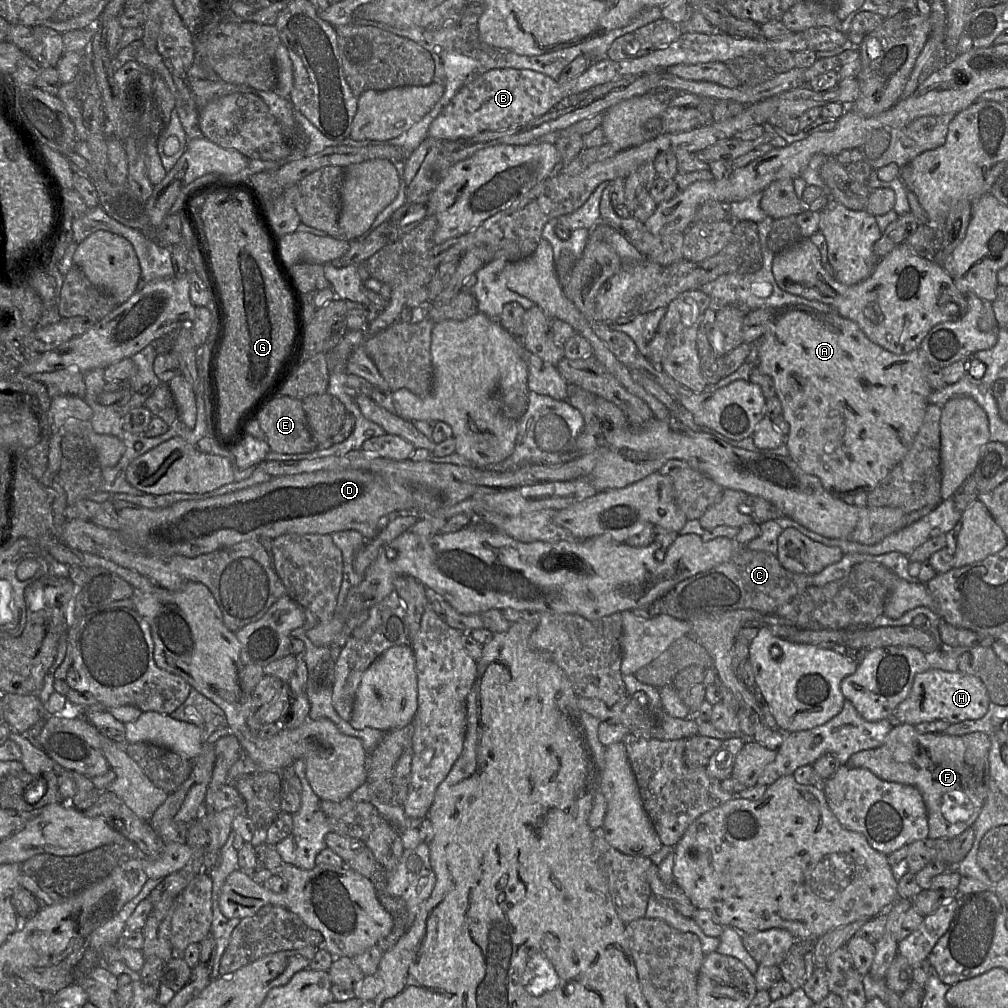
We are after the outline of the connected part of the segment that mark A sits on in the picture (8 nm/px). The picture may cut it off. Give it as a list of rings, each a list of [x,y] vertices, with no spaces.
[[[795,305],[787,308],[778,308],[773,311],[774,317],[765,333],[761,337],[758,370],[773,379],[776,396],[782,404],[781,416],[789,424],[789,433],[785,437],[785,444],[789,451],[789,457],[806,473],[818,477],[825,489],[842,494],[855,494],[858,491],[870,491],[874,489],[889,472],[903,459],[911,447],[922,424],[928,396],[932,389],[927,381],[928,361],[919,347],[907,354],[897,355],[891,353],[879,345],[871,342],[852,320],[840,316],[837,311],[823,313],[805,305]]]

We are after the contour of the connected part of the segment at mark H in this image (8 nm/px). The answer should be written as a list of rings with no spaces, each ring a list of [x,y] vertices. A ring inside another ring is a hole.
[[[930,668],[915,676],[908,696],[898,705],[892,718],[896,724],[912,726],[937,720],[956,724],[982,718],[988,710],[989,703],[986,687],[978,677],[960,671],[947,672]]]

